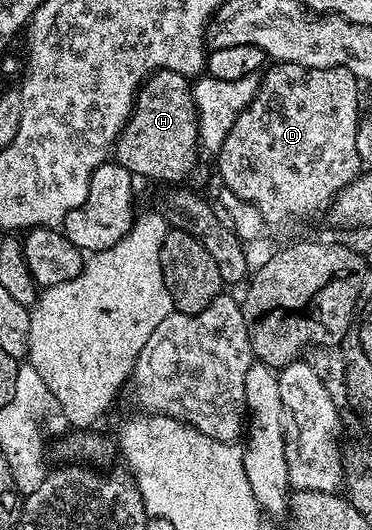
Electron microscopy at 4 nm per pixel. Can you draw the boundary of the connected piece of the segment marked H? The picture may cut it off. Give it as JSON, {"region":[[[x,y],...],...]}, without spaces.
{"region":[[[157,70],[137,91],[129,123],[121,129],[115,160],[135,176],[158,178],[165,184],[179,184],[197,166],[197,106],[193,103],[190,79],[174,70]]]}

